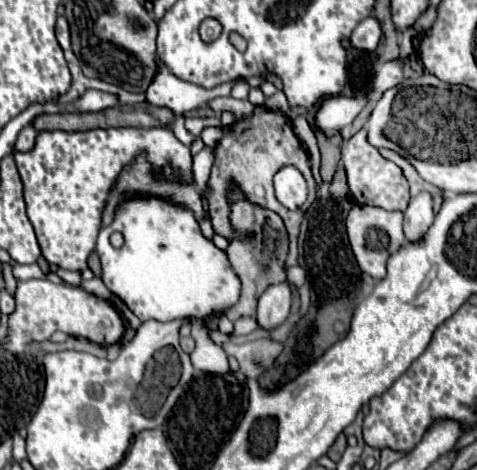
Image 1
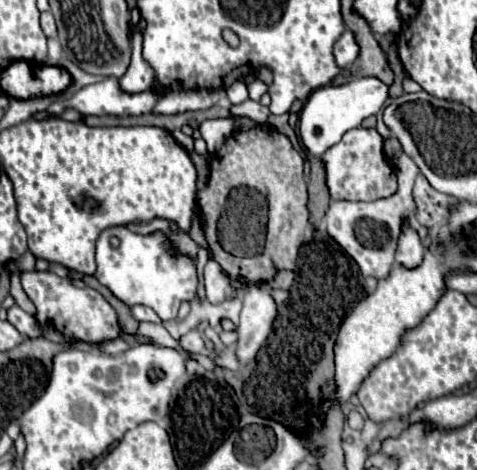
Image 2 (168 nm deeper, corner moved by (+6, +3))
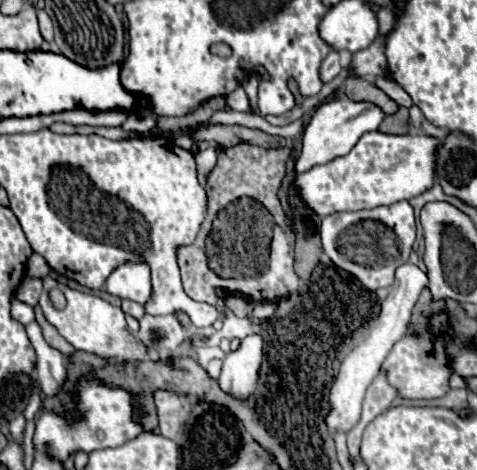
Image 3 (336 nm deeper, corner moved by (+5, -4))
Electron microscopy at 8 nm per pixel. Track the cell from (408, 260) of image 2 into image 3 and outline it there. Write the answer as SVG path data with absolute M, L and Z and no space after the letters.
M406 262L406 264L402 264L402 268L398 268L396 280L390 288L390 294L382 302L382 312L380 312L380 318L378 318L378 326L364 338L362 344L358 344L352 350L350 356L344 358L344 362L340 366L340 372L336 376L332 392L330 392L330 414L328 414L328 422L326 422L330 432L338 432L338 430L348 432L360 420L360 410L362 410L362 400L364 400L366 388L378 376L380 366L382 366L384 358L388 356L390 348L406 334L406 326L410 322L412 308L414 308L414 304L416 304L422 288L426 284L428 284L428 276L416 264Z

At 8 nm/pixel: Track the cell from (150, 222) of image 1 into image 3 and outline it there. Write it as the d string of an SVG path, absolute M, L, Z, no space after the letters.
M126 262L114 268L114 272L106 280L106 292L128 298L140 304L150 300L152 284L150 284L150 266L146 262Z

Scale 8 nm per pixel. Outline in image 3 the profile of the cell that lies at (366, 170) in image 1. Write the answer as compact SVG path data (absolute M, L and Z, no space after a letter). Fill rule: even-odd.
M366 132L346 156L314 166L308 172L298 174L294 182L300 188L304 204L318 216L410 200L434 184L434 152L438 144L440 142L432 136L392 136L382 132ZM408 160L418 160L416 170L412 170L414 166L410 166Z

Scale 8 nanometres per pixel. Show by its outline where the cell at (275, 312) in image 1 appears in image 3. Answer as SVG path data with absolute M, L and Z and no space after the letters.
M248 334L240 348L224 358L218 384L224 392L236 398L248 398L256 390L258 370L262 364L262 338L260 334Z

